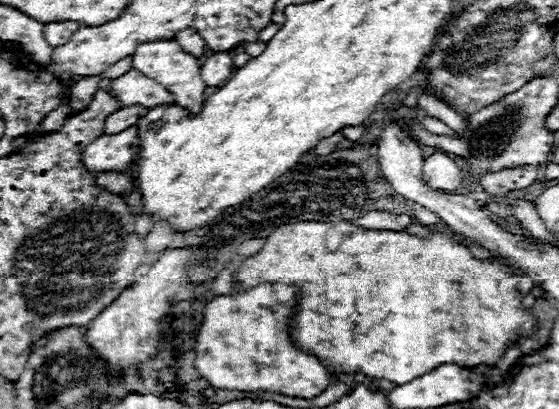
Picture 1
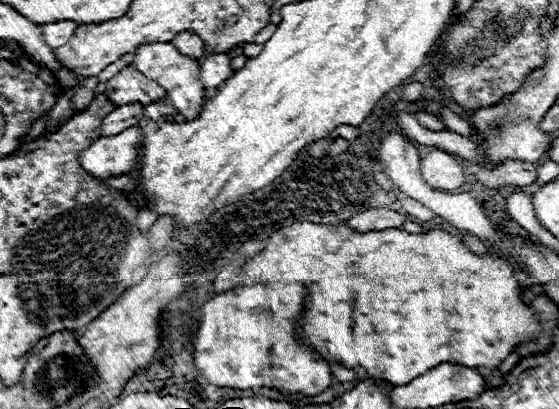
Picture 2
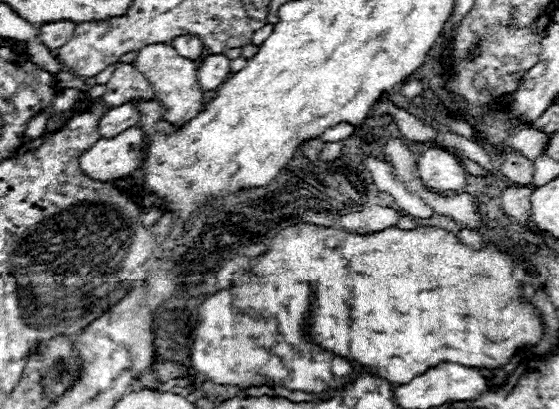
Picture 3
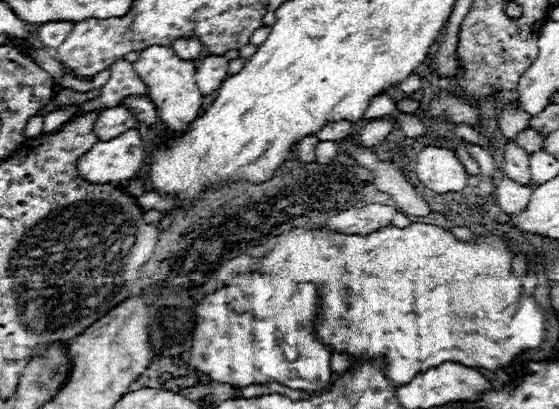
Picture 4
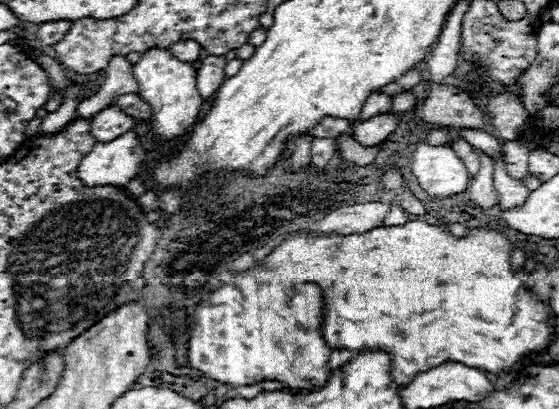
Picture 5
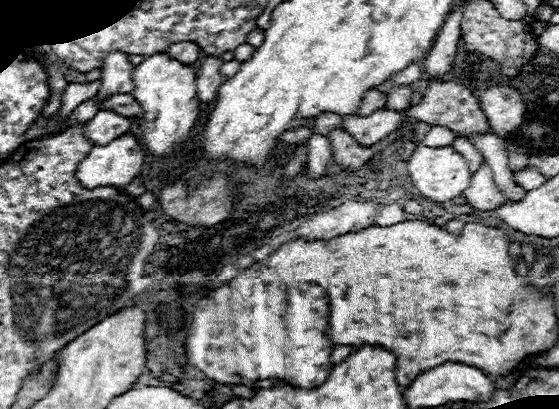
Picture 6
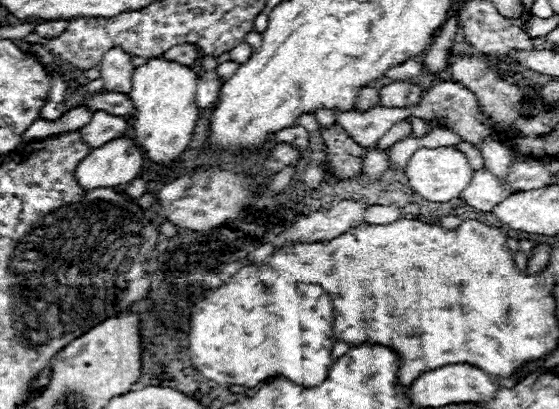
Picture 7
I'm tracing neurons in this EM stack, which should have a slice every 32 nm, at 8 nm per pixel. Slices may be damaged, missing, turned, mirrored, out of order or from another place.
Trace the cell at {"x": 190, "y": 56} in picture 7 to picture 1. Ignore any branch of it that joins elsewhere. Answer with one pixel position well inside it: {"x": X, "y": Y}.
{"x": 193, "y": 43}

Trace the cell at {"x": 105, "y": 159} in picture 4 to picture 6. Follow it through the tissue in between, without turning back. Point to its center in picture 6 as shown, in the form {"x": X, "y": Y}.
{"x": 115, "y": 165}

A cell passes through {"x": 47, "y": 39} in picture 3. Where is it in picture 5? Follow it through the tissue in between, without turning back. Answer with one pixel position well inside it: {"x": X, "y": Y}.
{"x": 51, "y": 32}

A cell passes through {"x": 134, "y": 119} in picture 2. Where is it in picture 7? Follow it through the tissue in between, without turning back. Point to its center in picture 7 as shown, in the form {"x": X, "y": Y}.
{"x": 105, "y": 127}

